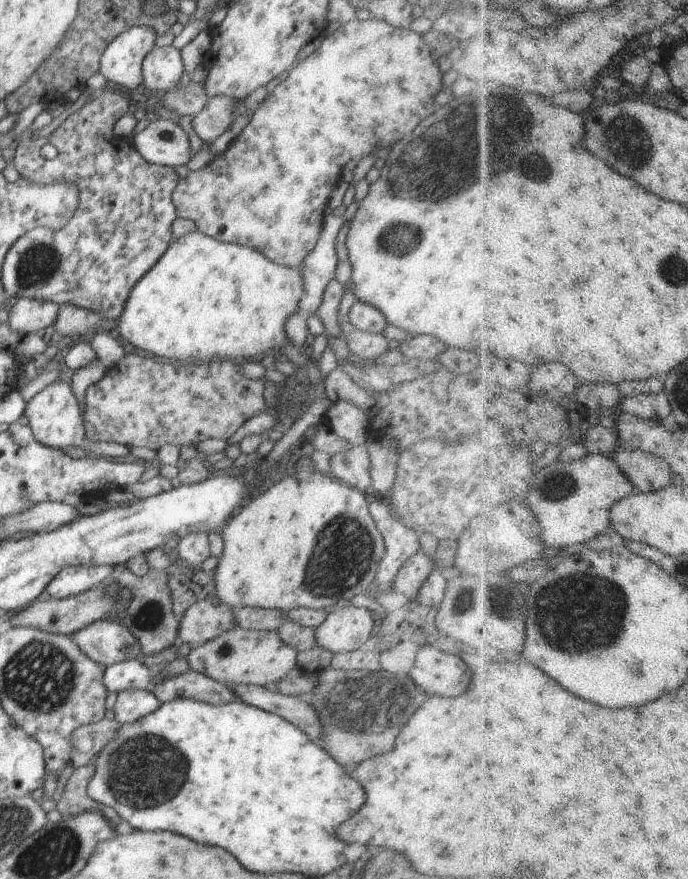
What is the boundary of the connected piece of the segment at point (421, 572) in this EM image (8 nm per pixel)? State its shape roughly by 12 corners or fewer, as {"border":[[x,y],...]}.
{"border":[[422,550],[408,558],[391,590],[414,600],[434,569]]}

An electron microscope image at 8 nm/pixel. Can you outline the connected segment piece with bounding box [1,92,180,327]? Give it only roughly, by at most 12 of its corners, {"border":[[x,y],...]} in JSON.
{"border":[[98,92],[23,138],[28,184],[75,182],[60,230],[6,253],[6,295],[114,326],[175,240],[174,167],[114,132]]}

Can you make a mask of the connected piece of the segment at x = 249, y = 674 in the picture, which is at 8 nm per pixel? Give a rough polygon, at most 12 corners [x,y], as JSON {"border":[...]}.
{"border":[[238,626],[192,648],[190,670],[272,688],[298,670],[276,631]]}

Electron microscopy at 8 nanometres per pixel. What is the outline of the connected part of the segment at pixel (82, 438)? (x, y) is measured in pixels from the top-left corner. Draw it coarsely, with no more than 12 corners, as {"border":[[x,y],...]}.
{"border":[[53,381],[26,403],[34,438],[65,451],[130,459],[129,446],[86,438],[70,381]]}

